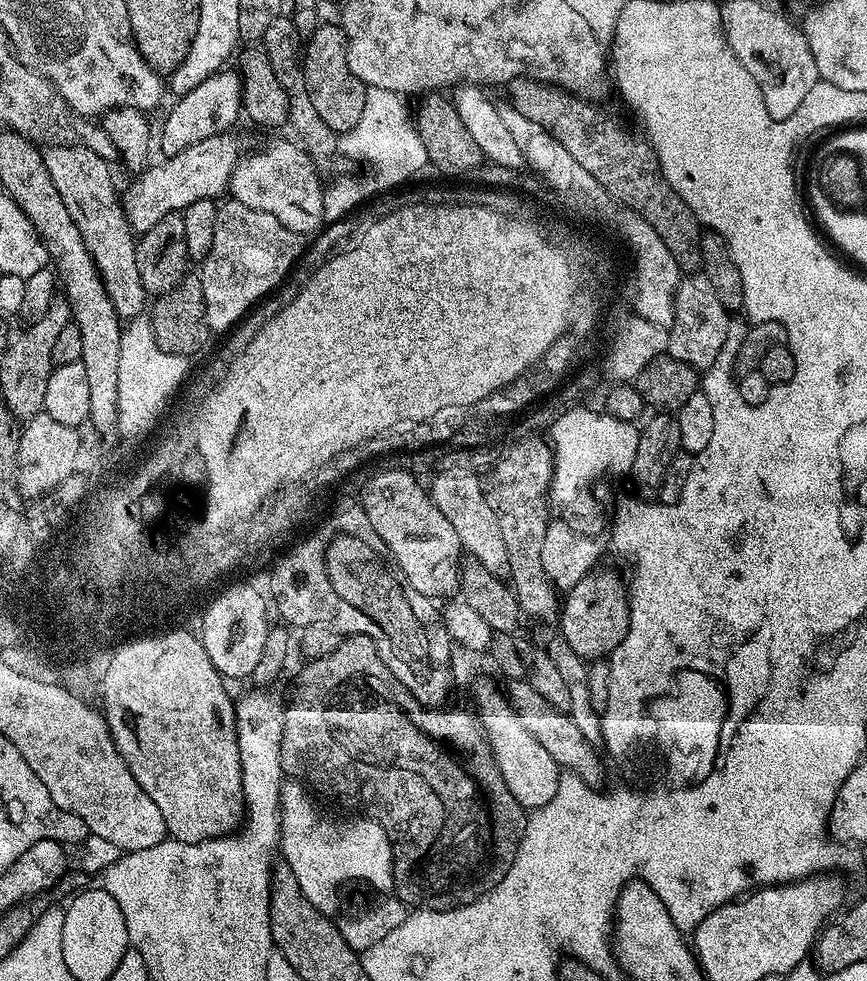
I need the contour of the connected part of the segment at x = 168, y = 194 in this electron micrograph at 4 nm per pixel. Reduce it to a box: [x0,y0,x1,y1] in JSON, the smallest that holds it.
[122,131,241,234]

